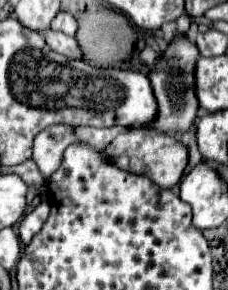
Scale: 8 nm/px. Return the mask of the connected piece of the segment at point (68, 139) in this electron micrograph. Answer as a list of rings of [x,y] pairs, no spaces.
[[[51,125],[43,129],[33,143],[33,161],[43,177],[49,177],[61,165],[61,157],[67,145],[75,141],[71,127],[65,125]]]

